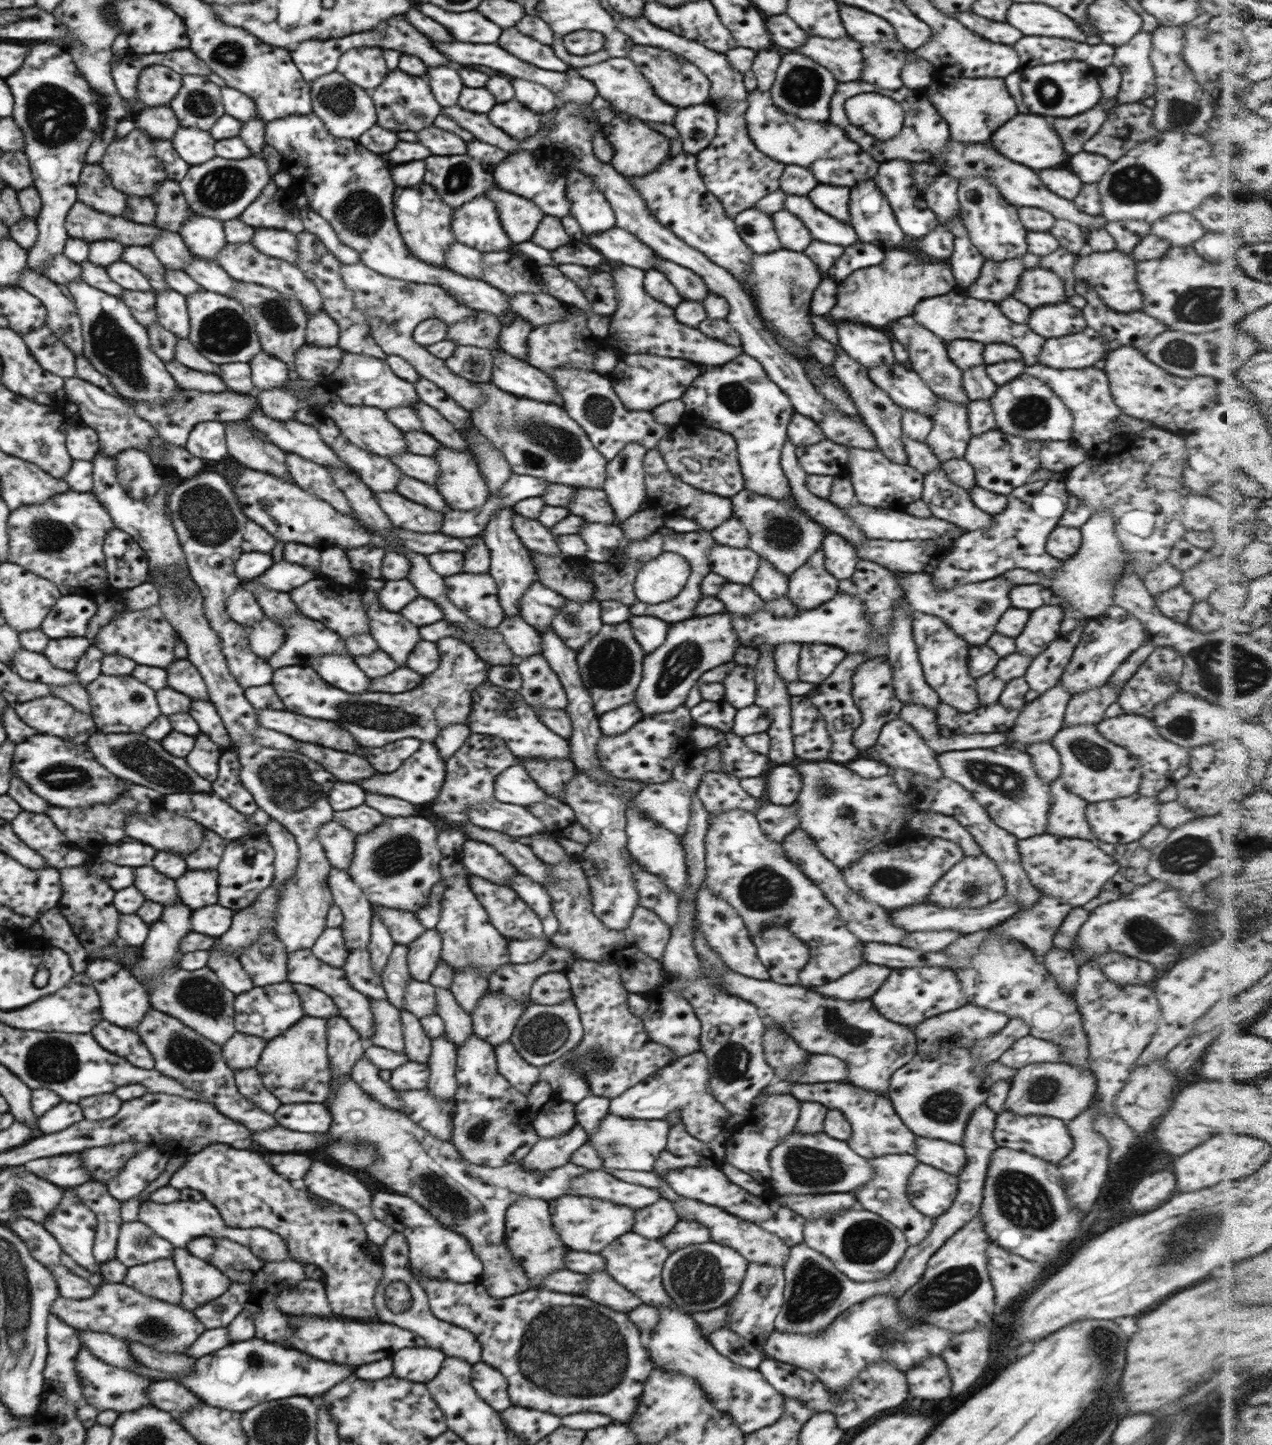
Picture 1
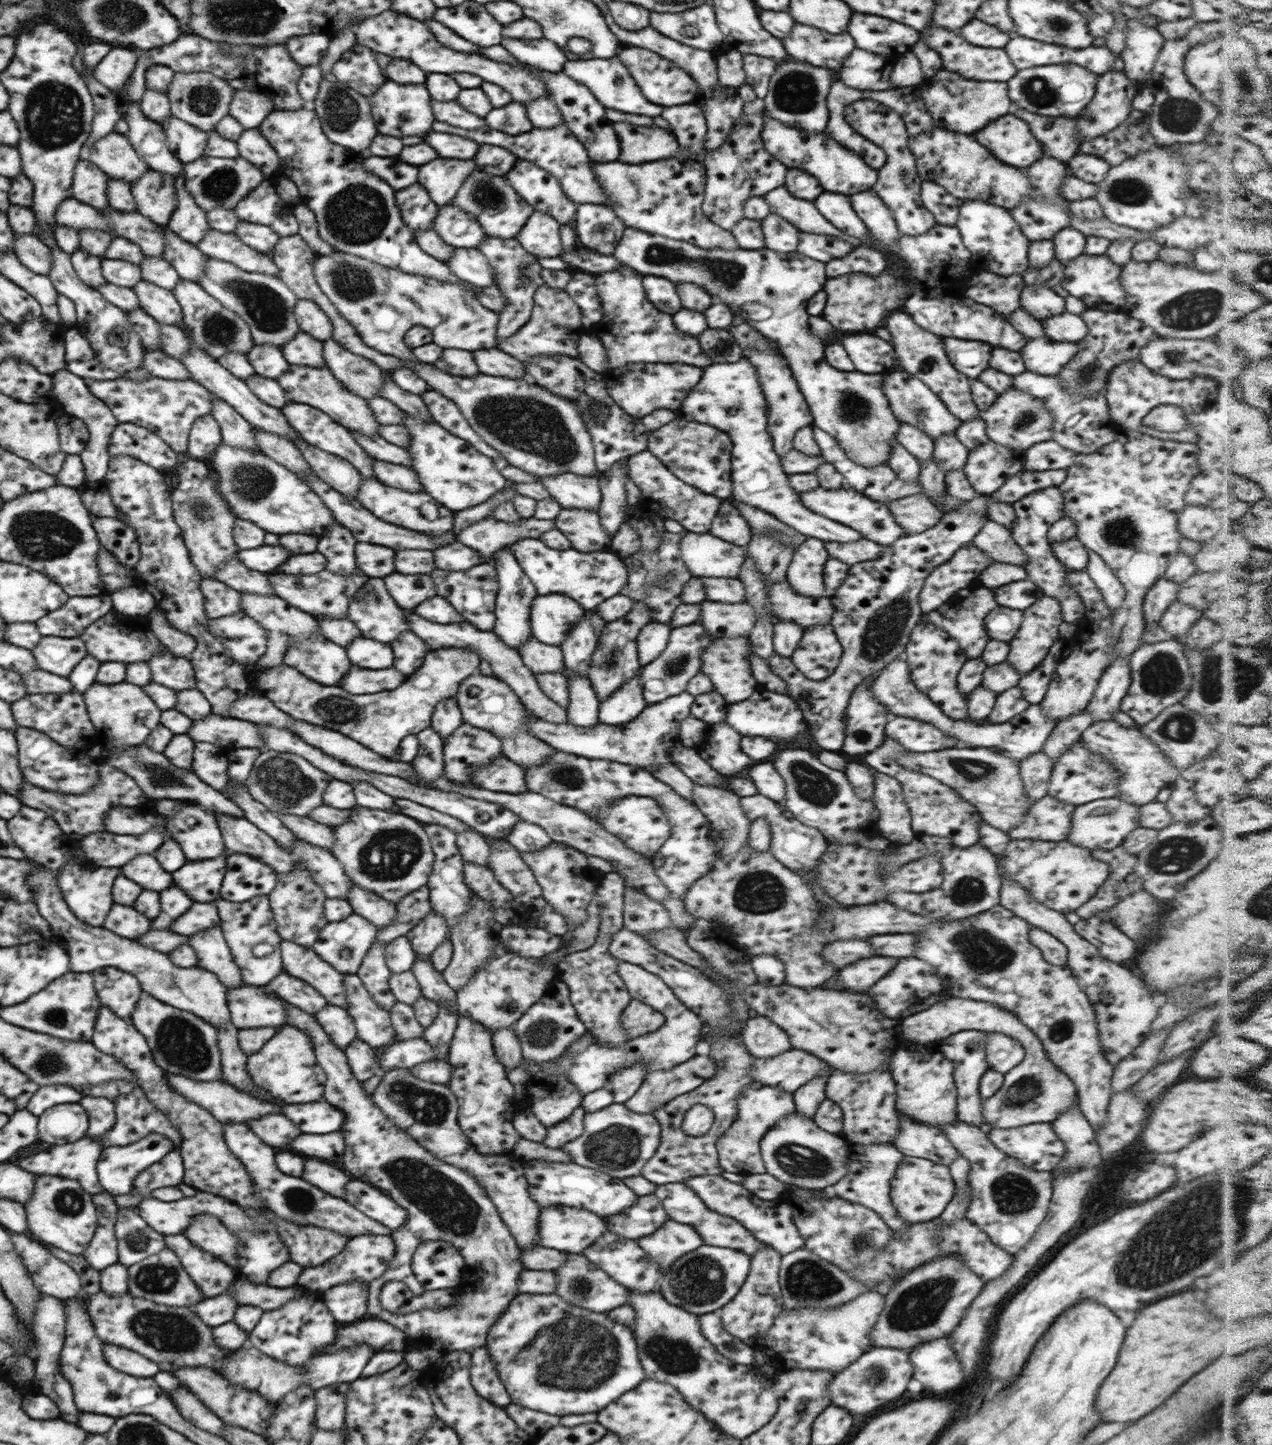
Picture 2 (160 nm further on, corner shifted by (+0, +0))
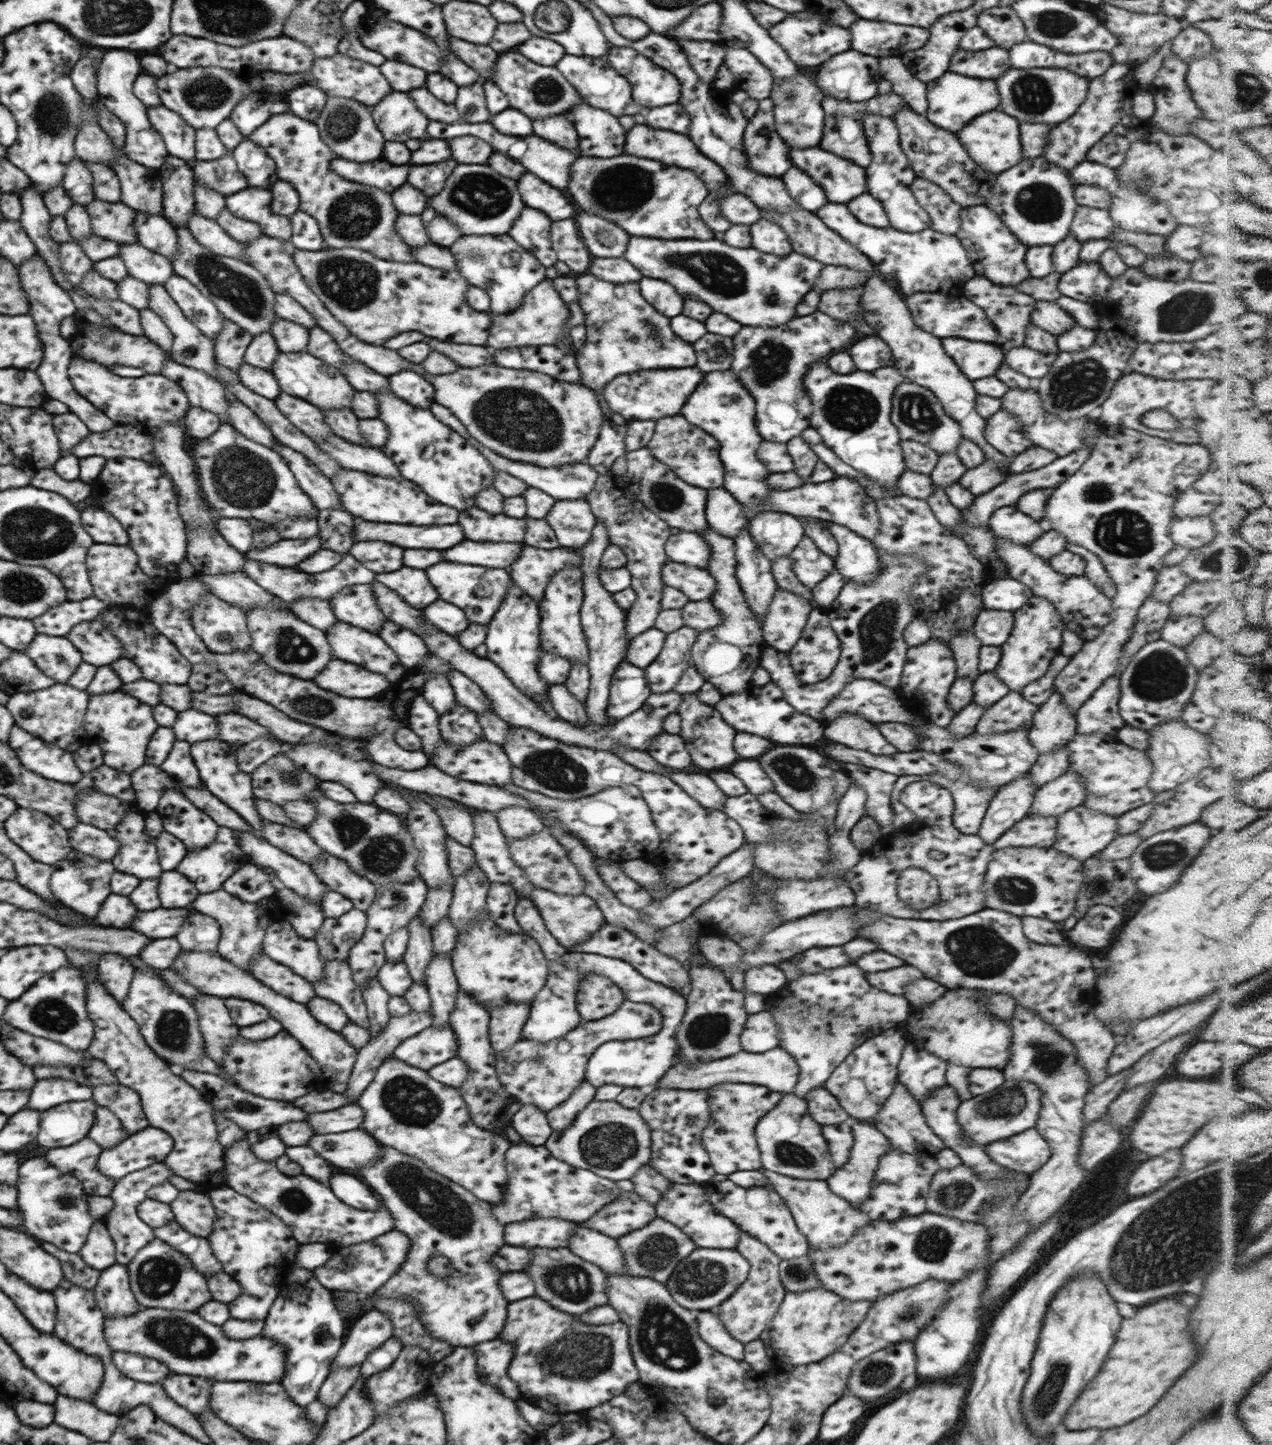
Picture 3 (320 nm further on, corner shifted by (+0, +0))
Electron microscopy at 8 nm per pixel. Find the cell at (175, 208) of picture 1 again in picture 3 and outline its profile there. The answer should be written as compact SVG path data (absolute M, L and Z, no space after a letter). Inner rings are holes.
M127 157L114 159L110 169L120 180L121 203L134 211L160 216L164 212L163 169L150 169Z

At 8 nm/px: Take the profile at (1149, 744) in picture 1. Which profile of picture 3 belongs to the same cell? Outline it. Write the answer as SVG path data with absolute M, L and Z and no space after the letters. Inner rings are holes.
M1078 734L1065 744L1069 769L1085 780L1083 805L1090 810L1110 816L1120 816L1143 804L1152 802L1155 793L1149 787L1154 765L1147 751L1126 746L1117 736L1110 734Z

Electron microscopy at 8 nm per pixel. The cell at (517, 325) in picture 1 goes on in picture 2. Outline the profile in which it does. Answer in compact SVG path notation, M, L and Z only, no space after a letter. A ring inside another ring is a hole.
M486 237L481 240L477 249L496 271L496 287L502 291L507 302L504 308L497 313L499 316L497 338L498 341L501 341L512 336L518 329L522 328L525 322L529 321L534 306L533 296L536 290L544 285L544 280L540 276L544 269L537 262L537 258L526 252L515 238Z

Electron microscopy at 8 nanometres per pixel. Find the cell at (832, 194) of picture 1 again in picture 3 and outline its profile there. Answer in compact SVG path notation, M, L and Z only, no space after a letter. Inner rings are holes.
M826 202L826 205L818 209L815 213L824 222L824 224L837 232L844 240L847 240L852 246L855 246L864 256L867 256L878 270L877 274L888 278L892 274L892 280L896 280L900 292L906 296L914 292L940 292L940 294L958 294L963 291L965 283L975 278L974 265L970 259L967 250L961 245L960 239L954 234L936 232L935 230L926 229L922 232L900 232L895 228L872 228L866 226L866 223L858 221L850 211L847 204L837 204Z

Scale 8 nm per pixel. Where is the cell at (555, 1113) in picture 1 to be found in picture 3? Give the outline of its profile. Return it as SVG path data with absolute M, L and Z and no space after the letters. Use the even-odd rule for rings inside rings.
M624 1001L616 1012L610 1016L597 1021L584 1021L578 1023L576 1028L569 1030L562 1039L553 1040L550 1043L538 1043L535 1040L521 1038L512 1047L505 1051L495 1052L496 1072L500 1079L500 1084L510 1096L522 1103L534 1104L545 1115L558 1108L564 1100L568 1100L573 1092L577 1090L578 1085L585 1079L585 1072L589 1058L594 1055L597 1048L608 1041L633 1041L634 1039L646 1038L656 1034L662 1026L662 1015L653 1006L640 1002Z

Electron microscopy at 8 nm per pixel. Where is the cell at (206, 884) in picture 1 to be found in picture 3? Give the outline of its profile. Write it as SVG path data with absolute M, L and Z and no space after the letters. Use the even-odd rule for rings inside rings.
M218 827L216 840L193 851L175 868L183 874L202 894L220 890L240 866L249 862L239 845L235 831L228 827Z

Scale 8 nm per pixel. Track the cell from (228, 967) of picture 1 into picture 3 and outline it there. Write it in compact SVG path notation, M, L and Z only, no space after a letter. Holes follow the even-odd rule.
M192 911L185 920L175 936L184 951L217 951L221 935L218 922L198 911Z

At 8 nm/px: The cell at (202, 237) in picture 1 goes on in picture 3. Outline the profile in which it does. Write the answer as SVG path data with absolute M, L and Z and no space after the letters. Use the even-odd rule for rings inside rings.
M169 155L163 170L164 212L162 216L175 228L188 228L188 220L196 212L192 165Z

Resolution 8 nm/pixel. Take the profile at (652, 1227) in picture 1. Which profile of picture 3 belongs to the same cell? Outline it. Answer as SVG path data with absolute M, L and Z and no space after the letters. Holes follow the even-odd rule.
M622 1191L620 1196L581 1222L586 1228L618 1239L640 1230L657 1217L655 1207L634 1191Z

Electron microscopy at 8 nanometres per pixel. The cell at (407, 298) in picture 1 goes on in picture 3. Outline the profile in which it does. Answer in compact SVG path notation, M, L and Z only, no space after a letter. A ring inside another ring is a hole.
M326 247L315 251L296 249L293 259L310 291L318 296L338 322L364 342L383 346L389 338L401 332L418 331L430 339L487 347L490 315L474 310L465 302L465 294L472 285L457 270L448 272L422 263L387 261L356 247Z

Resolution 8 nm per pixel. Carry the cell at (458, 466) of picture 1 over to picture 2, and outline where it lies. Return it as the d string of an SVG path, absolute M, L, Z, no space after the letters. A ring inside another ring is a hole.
M406 415L402 426L407 428L411 436L411 443L406 448L412 459L411 468L418 475L425 492L446 508L460 512L478 506L507 485L508 480L498 472L491 458L435 421L424 422Z

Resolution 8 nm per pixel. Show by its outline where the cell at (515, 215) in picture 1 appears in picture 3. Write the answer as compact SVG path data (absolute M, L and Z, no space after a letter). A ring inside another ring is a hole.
M456 166L442 191L428 199L427 209L434 209L454 223L464 235L507 234L526 204L522 201L517 182L497 174L490 166Z

